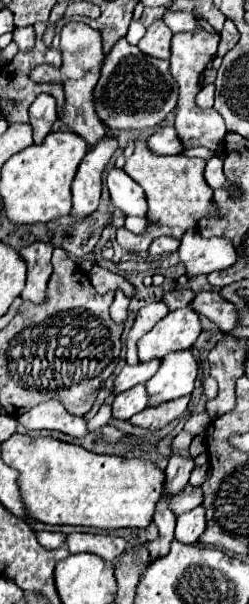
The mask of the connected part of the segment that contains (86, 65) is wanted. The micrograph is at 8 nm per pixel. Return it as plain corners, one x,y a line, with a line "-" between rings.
67,22
61,30
61,54
63,64
59,68
51,64
39,64
31,68
29,78
33,82
53,82
61,84
65,90
65,112
61,116
61,122
67,124
73,132
77,132
81,138
85,138
89,144
97,144
107,128
103,120
97,116
95,104
93,104
93,90
99,80
99,66
101,66
101,34
93,28
89,28
83,22

